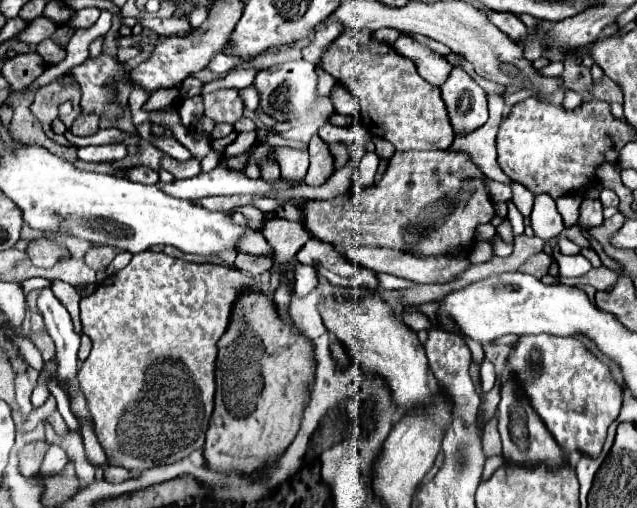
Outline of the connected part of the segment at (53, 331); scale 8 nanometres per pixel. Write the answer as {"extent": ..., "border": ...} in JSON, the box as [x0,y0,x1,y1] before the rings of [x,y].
{"extent":[37,288,79,384],"border":[[[41,288],[37,298],[39,312],[45,320],[47,332],[55,342],[55,356],[59,362],[57,378],[69,380],[69,384],[77,384],[77,350],[79,350],[79,334],[73,330],[71,314],[61,304],[61,300],[51,292],[51,288]]]}

